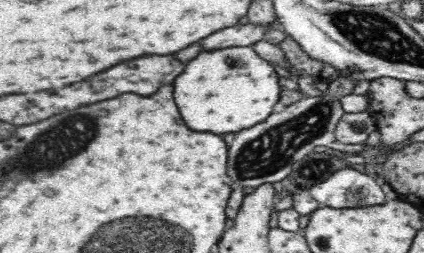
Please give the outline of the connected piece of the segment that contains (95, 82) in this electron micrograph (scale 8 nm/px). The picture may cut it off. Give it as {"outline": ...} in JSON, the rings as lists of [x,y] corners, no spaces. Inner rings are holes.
{"outline":[[[145,55],[145,57],[139,57],[139,59],[131,59],[131,61],[125,61],[125,63],[119,63],[103,73],[97,73],[81,83],[75,83],[73,89],[69,89],[65,93],[63,99],[63,109],[77,109],[81,105],[91,105],[91,103],[99,103],[99,101],[105,101],[105,99],[113,99],[117,95],[123,95],[123,93],[137,93],[137,95],[153,95],[155,91],[159,91],[159,87],[163,85],[169,85],[173,83],[173,79],[183,71],[185,63],[177,61],[175,57],[167,57],[167,55]]]}

